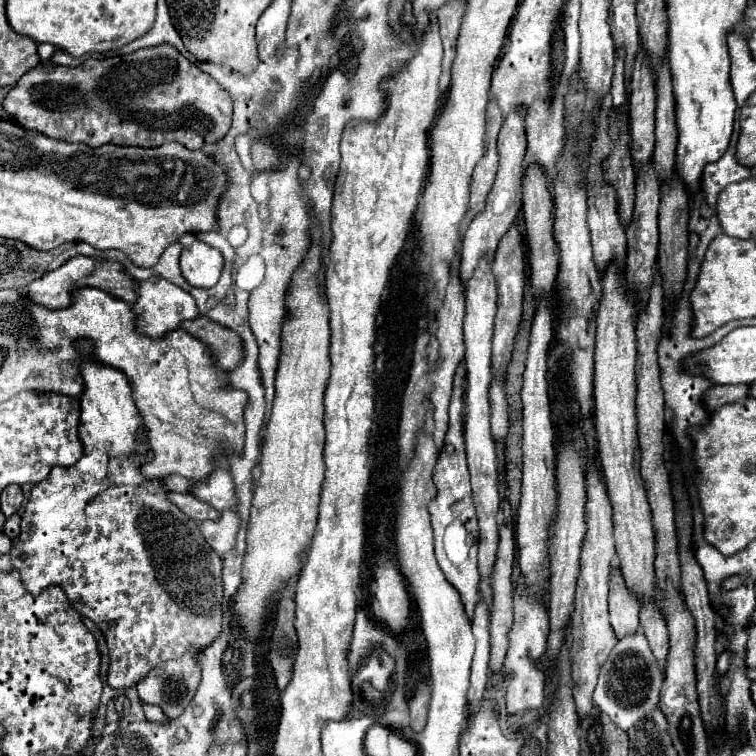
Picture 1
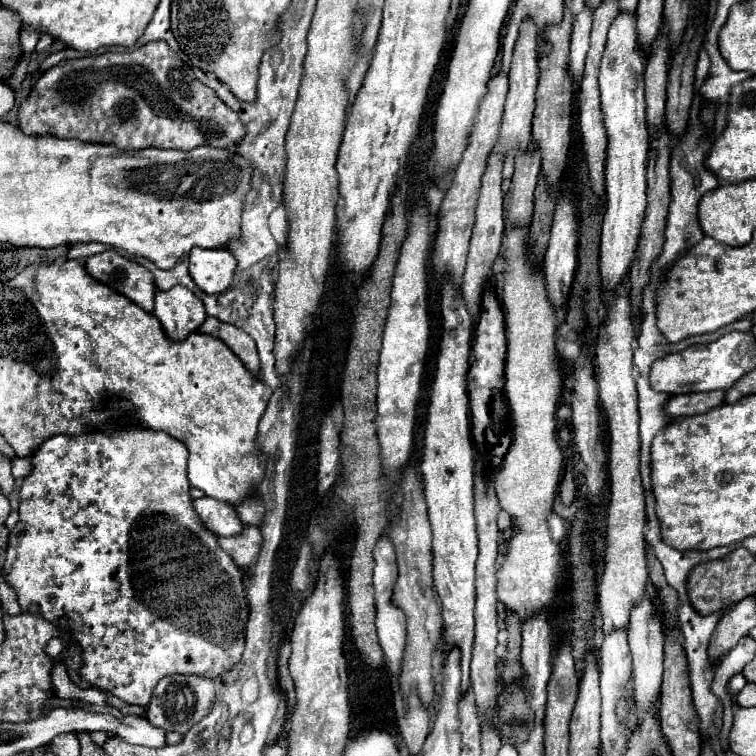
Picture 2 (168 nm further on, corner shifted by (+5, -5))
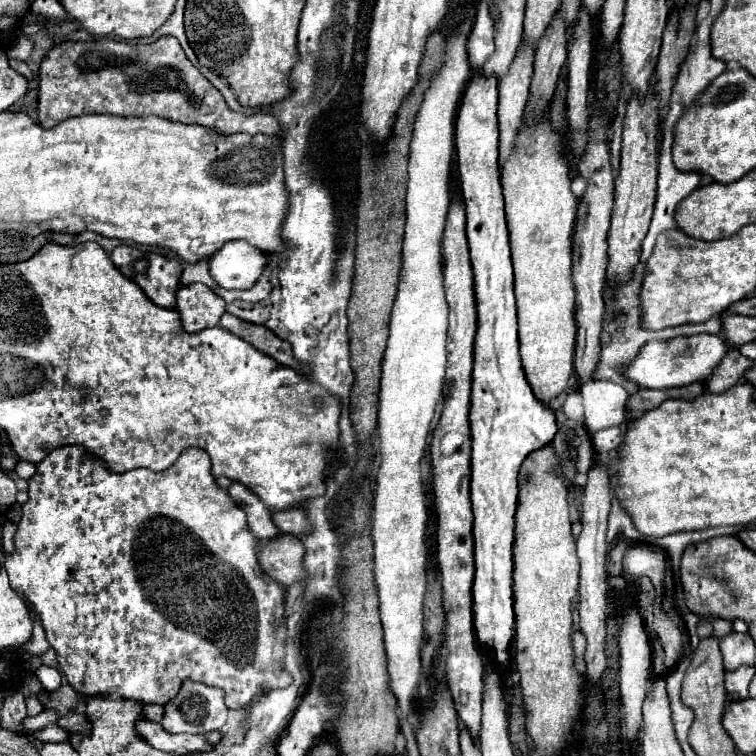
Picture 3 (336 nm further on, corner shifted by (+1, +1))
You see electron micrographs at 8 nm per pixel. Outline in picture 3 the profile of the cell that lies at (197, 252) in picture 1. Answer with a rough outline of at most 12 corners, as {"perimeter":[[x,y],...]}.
{"perimeter":[[226,242],[210,256],[212,278],[250,290],[268,254],[248,242]]}

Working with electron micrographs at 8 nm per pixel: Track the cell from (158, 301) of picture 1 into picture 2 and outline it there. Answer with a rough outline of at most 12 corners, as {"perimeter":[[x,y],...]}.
{"perimeter":[[186,286],[154,294],[154,312],[170,340],[184,340],[206,318]]}

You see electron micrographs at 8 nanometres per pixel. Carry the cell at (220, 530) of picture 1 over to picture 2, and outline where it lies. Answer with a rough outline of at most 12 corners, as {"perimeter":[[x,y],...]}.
{"perimeter":[[256,526],[238,536],[220,536],[240,568],[256,564],[262,536]]}

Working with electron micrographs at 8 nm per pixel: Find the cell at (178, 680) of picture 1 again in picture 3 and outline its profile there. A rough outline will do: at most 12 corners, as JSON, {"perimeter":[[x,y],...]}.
{"perimeter":[[186,680],[160,724],[206,734],[226,724],[222,690]]}

